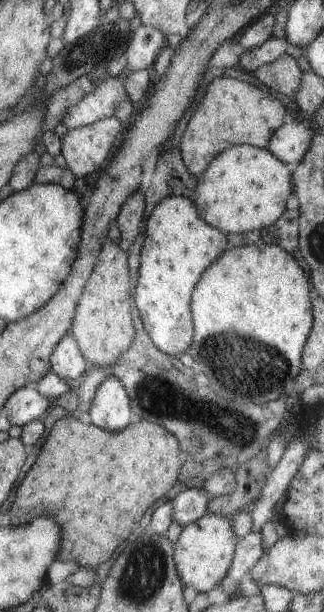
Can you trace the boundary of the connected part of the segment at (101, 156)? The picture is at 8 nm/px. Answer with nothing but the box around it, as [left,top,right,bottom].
[59,115,122,180]

